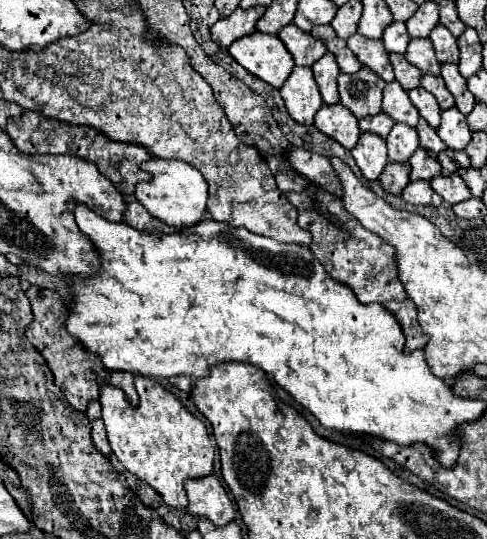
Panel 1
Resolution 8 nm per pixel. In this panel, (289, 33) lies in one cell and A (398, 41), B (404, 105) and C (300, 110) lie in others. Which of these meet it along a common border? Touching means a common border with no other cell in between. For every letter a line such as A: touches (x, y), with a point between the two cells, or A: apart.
A: apart
B: apart
C: touches (302, 66)

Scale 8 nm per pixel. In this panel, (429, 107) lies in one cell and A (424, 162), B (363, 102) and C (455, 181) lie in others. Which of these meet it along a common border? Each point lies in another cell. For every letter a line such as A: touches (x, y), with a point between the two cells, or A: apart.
A: apart
B: apart
C: apart

